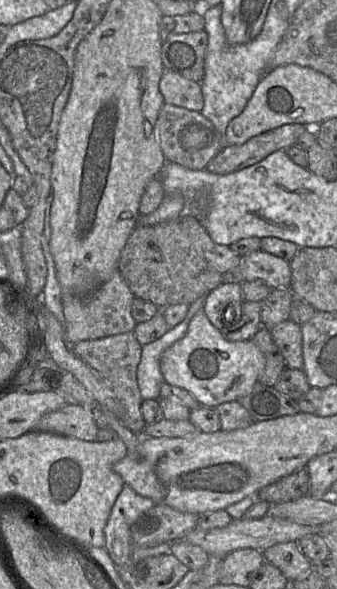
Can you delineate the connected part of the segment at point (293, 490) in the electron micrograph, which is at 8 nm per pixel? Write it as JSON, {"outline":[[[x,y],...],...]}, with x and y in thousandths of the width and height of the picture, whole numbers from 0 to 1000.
{"outline":[[[905,795],[780,827],[760,847],[810,856],[878,851],[917,840],[920,810]]]}

